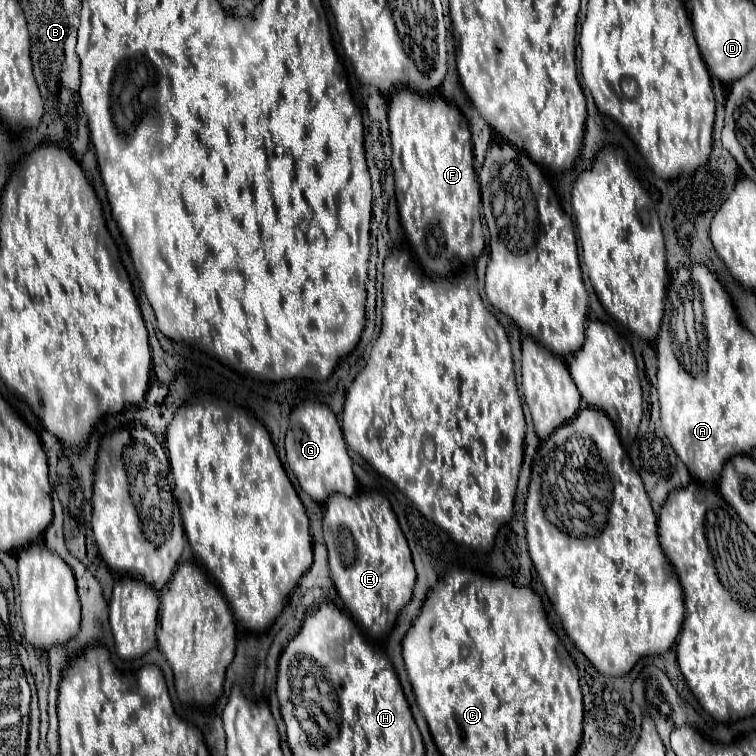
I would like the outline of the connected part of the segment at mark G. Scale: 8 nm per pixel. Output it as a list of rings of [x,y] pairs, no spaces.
[[[304,402],[300,406],[296,406],[290,414],[290,422],[288,422],[288,430],[286,430],[286,458],[288,458],[288,466],[294,472],[300,488],[316,502],[326,502],[332,494],[344,494],[348,498],[352,498],[356,494],[356,476],[352,472],[352,460],[346,452],[346,442],[340,430],[340,424],[334,416],[334,412],[322,404],[322,402]]]

